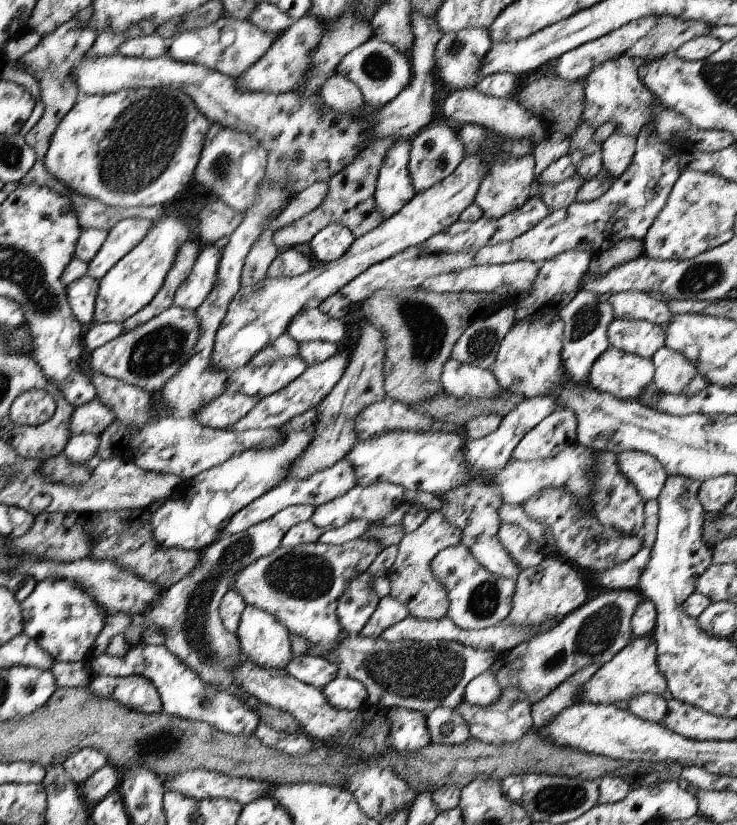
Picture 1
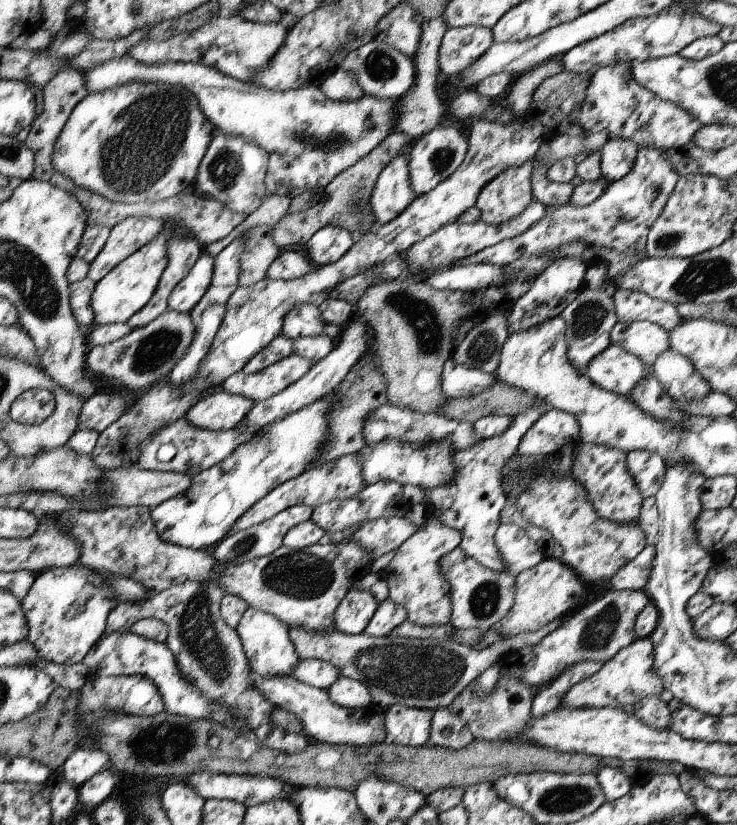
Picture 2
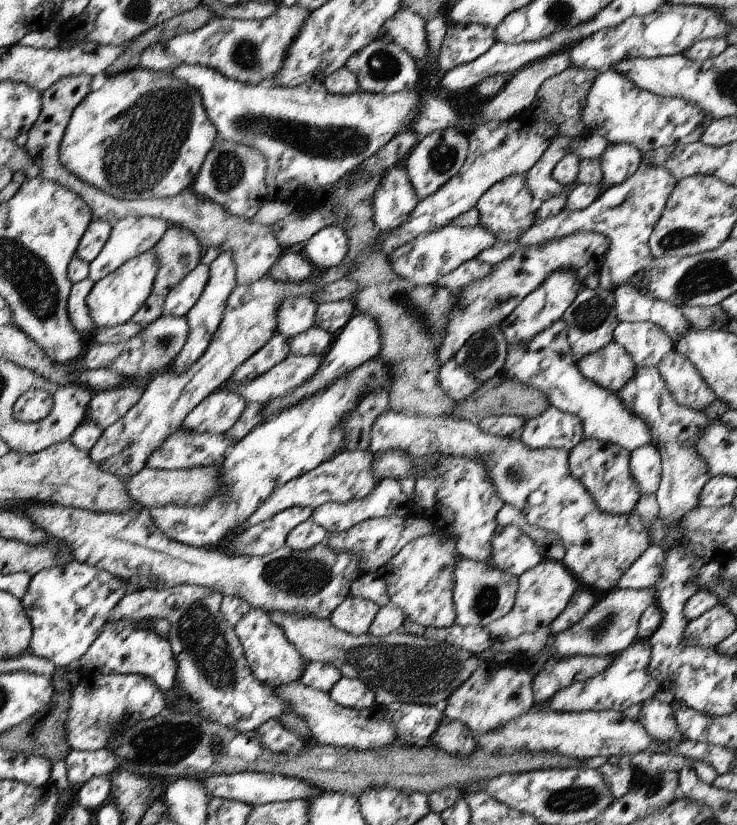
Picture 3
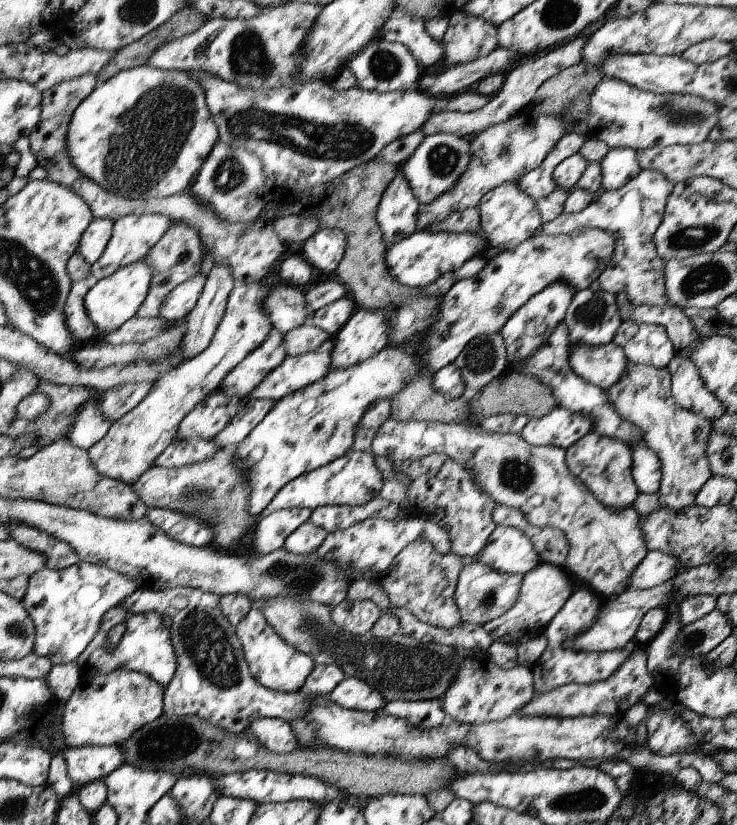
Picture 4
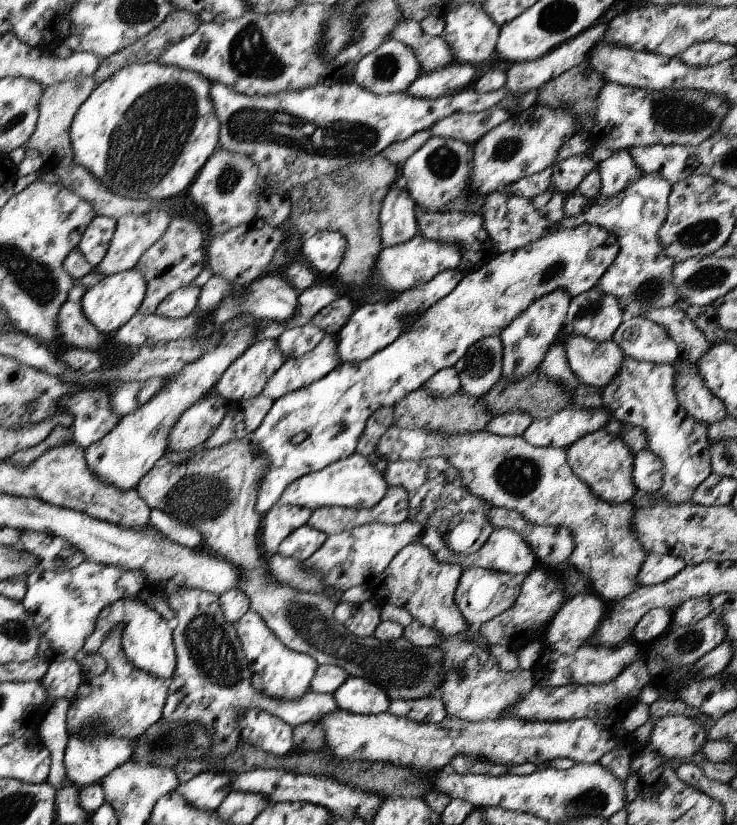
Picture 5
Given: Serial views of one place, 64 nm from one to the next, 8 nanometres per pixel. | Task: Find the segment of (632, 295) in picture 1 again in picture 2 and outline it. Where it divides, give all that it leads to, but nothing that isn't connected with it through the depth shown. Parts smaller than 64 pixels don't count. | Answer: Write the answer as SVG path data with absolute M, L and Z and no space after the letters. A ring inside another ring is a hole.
M617 289L612 290L611 295L616 319L619 322L649 321L658 324L669 332L683 320L677 314L676 305L654 299L645 293L629 289Z

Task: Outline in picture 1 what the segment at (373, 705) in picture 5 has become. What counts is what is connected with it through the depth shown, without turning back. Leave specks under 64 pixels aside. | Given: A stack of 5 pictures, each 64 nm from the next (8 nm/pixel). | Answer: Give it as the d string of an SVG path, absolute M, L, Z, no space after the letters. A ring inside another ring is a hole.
M339 674L321 692L331 706L348 711L360 709L365 698L368 698L365 687L358 680Z

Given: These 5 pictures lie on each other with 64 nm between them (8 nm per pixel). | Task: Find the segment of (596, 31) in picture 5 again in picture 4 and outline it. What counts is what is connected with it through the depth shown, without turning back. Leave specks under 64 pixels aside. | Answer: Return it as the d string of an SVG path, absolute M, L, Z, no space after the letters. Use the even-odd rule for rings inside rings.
M577 34L565 43L553 46L551 49L545 50L545 52L535 54L531 57L523 57L523 61L520 64L517 64L517 66L504 75L501 88L485 106L468 113L455 111L434 112L419 129L424 132L424 136L435 133L449 133L461 138L470 139L491 125L507 120L510 116L513 116L520 109L531 103L534 92L542 82L545 82L549 77L555 76L561 70L577 64L582 60L581 51L589 36L589 34L587 36Z

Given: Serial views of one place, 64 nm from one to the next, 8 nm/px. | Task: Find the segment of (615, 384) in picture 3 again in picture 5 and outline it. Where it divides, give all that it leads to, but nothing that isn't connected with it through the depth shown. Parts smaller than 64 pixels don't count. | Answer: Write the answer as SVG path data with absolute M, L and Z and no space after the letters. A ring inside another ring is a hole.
M566 324L558 336L563 344L567 366L582 384L599 390L617 374L624 354L611 339L597 342L569 332Z

